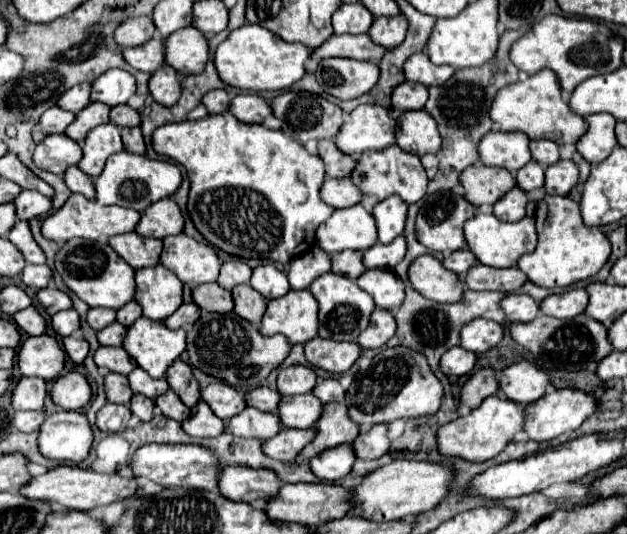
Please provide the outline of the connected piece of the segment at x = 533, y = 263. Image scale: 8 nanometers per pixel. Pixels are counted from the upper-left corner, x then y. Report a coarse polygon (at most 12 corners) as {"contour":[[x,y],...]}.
{"contour":[[568,197],[536,207],[538,245],[518,269],[538,287],[570,287],[610,257]]}

